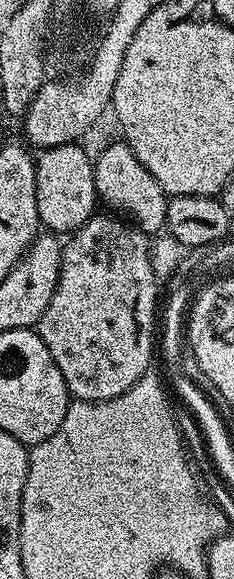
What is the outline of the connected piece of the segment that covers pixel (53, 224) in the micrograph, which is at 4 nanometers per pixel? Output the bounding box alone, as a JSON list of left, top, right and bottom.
[35,144,96,235]

